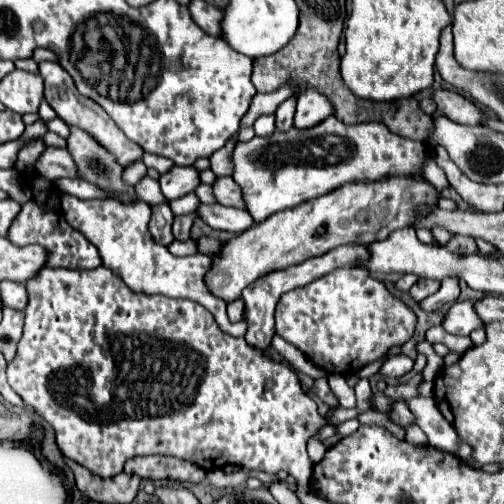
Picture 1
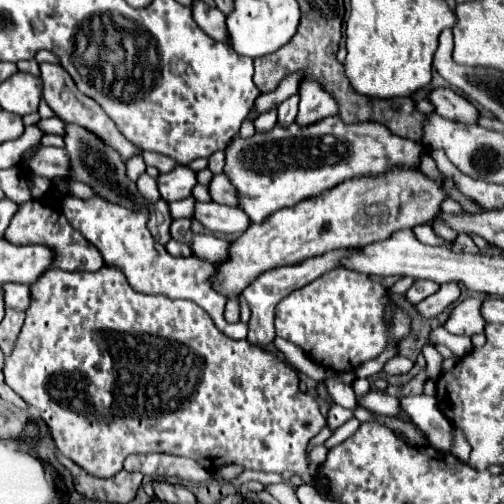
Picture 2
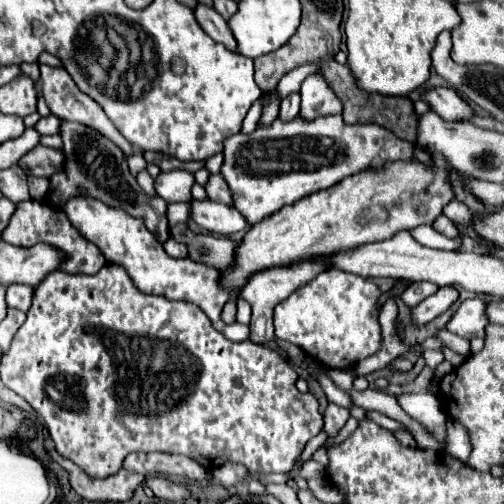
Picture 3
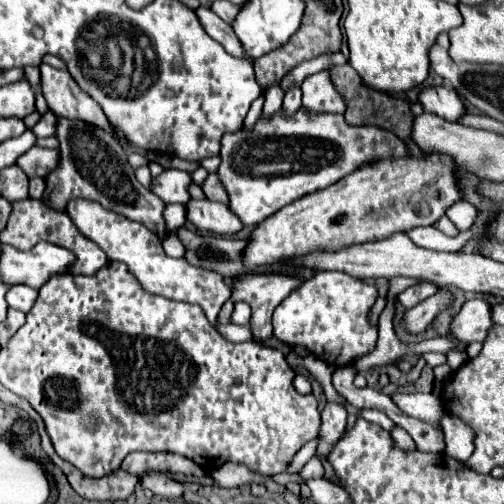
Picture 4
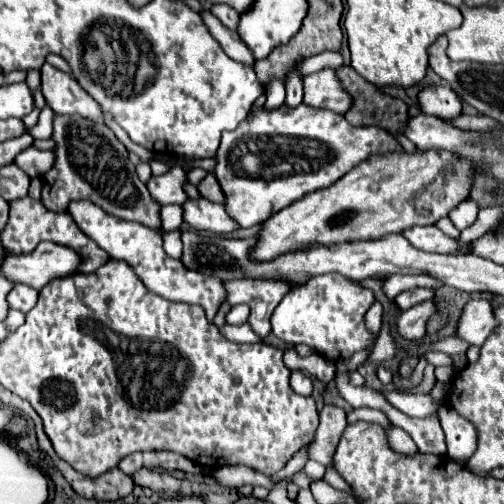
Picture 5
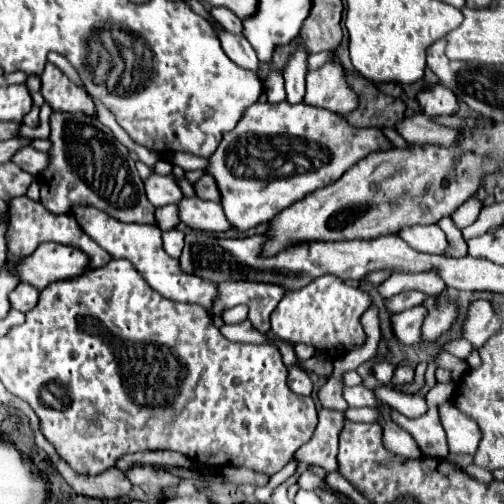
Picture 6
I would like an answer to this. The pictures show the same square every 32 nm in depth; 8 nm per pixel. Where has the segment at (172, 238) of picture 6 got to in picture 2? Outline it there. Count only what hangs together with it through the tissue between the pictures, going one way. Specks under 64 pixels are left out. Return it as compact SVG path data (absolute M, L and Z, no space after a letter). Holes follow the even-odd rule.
M176 240L166 244L166 250L172 256L192 256L192 244L182 244L182 242L176 242Z

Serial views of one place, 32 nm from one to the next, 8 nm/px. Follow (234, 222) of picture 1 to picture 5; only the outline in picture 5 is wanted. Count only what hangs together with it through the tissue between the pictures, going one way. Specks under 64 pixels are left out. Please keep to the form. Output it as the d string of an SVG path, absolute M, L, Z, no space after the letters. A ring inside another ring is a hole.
M198 198L198 200L184 202L182 208L184 208L184 222L188 222L196 230L208 230L214 234L230 234L240 228L240 224L228 216L224 204Z

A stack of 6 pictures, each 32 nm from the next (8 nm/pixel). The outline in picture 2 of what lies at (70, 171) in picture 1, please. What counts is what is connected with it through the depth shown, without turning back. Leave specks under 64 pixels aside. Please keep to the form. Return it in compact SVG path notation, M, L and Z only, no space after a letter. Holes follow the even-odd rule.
M42 146L40 152L28 160L28 168L32 168L34 176L44 176L48 180L72 176L72 162L68 160L68 152L64 148Z

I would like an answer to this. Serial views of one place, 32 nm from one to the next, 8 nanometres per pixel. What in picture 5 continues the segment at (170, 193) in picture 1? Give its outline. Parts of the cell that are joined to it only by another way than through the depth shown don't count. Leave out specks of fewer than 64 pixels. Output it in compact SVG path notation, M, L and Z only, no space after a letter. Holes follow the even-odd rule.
M174 166L162 176L152 176L148 182L150 194L164 206L164 204L184 204L188 200L184 184L188 182L188 176L182 168Z

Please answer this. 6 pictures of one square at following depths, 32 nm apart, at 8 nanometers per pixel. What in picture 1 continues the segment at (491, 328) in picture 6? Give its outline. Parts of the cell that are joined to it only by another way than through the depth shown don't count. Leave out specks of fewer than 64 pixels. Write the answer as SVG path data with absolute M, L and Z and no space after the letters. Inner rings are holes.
M472 300L452 304L442 320L442 328L448 334L458 334L458 336L468 336L478 326L482 326L482 322L476 316L476 312L472 312Z

